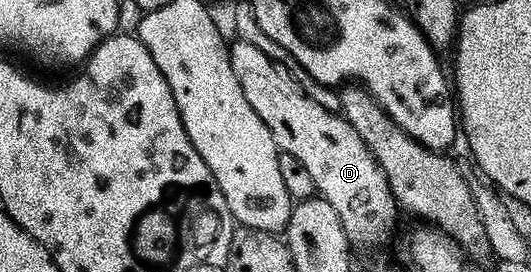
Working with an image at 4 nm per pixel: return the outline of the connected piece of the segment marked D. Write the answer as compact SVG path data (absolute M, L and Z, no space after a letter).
M241 40L229 43L232 68L236 72L236 80L240 80L240 88L244 88L244 96L248 104L264 120L268 132L272 132L272 140L277 144L279 151L296 156L308 167L314 181L314 189L332 208L336 208L336 216L340 216L340 224L344 224L344 232L348 236L351 247L362 250L374 250L382 246L394 234L394 225L398 222L400 207L390 191L388 180L384 172L378 167L378 161L372 152L360 140L356 128L348 124L348 120L338 112L328 108L320 108L313 96L303 90L300 83L292 80L289 69L283 63L274 61L267 56L256 44L248 44Z

